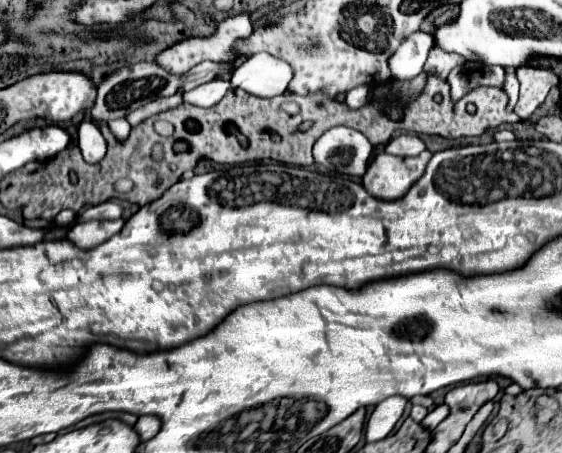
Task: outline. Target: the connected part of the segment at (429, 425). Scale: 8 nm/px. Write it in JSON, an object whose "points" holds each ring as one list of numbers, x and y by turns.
{"points":[[438,405,438,407,436,407,434,411,430,411,428,417,422,421,422,427,428,429,428,431,432,431,446,415,448,415,448,407,446,407,446,405]]}

